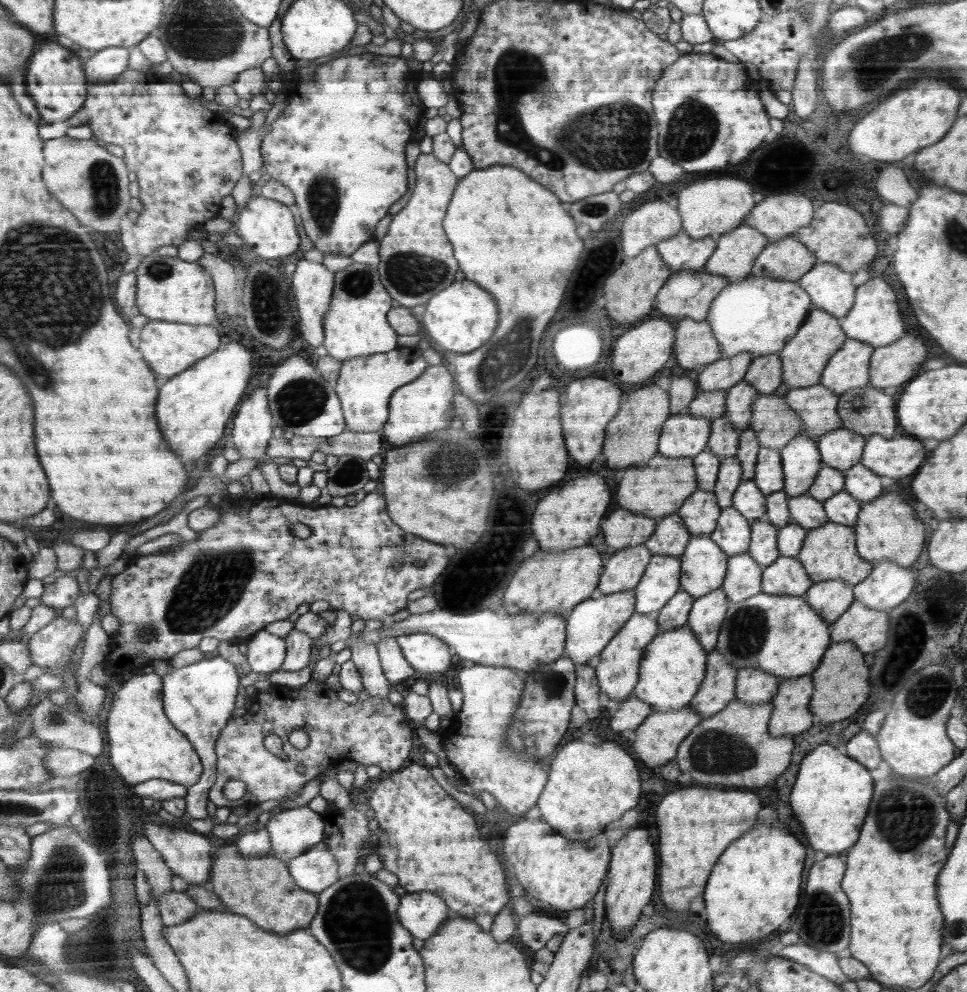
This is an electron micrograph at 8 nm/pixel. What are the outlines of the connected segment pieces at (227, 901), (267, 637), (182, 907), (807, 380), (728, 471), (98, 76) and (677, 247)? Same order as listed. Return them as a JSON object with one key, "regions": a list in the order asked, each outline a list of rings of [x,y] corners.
{"regions":[[[[225,845],[216,850],[209,884],[228,912],[256,920],[260,928],[280,936],[307,928],[318,910],[317,894],[304,890],[295,883],[285,861],[271,854],[248,859],[236,845]]],[[[264,629],[256,632],[248,645],[248,668],[255,673],[269,674],[281,668],[286,657],[284,639]]],[[[168,891],[158,900],[158,910],[165,926],[174,926],[192,918],[201,908],[183,892]]],[[[813,309],[803,326],[779,352],[783,368],[783,383],[788,384],[791,389],[819,384],[827,364],[846,340],[848,340],[847,333],[843,331],[839,318],[820,309]]],[[[737,456],[721,460],[713,493],[722,510],[733,506],[733,496],[741,481],[741,464]]],[[[124,46],[102,48],[85,64],[88,64],[87,79],[92,80],[92,84],[112,80],[114,76],[122,74],[128,68],[128,48]]],[[[683,230],[672,236],[670,240],[656,245],[663,260],[672,268],[673,274],[681,270],[703,270],[717,248],[716,237],[695,240],[688,237]]]]}

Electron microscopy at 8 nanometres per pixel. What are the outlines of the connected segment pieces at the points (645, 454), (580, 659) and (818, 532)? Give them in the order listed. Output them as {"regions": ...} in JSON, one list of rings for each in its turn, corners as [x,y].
{"regions":[[[[652,382],[625,396],[623,406],[607,426],[608,444],[604,444],[604,456],[610,468],[644,467],[659,452],[659,436],[671,413],[670,394]]],[[[633,590],[583,600],[566,617],[567,638],[564,656],[570,657],[580,666],[586,665],[592,657],[600,655],[635,613],[636,602],[637,597]]],[[[830,520],[808,533],[806,542],[803,543],[803,548],[796,558],[803,563],[803,567],[814,582],[839,578],[850,588],[860,584],[874,567],[871,561],[859,556],[855,529]]]]}

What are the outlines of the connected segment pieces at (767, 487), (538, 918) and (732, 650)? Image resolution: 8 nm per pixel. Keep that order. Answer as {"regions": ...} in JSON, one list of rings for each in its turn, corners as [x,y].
{"regions":[[[[760,447],[753,481],[764,496],[783,490],[784,473],[780,449]]],[[[538,912],[530,913],[526,917],[518,918],[517,932],[520,940],[528,948],[537,951],[547,946],[557,935],[566,935],[569,932],[567,925],[562,924],[558,918],[546,918]]],[[[760,592],[750,599],[736,604],[730,604],[726,618],[723,620],[720,631],[719,644],[715,649],[724,654],[728,662],[736,666],[736,669],[763,669],[764,673],[771,673],[780,681],[792,679],[803,675],[811,675],[823,661],[827,649],[832,644],[830,624],[806,602],[801,596],[776,596]]]]}

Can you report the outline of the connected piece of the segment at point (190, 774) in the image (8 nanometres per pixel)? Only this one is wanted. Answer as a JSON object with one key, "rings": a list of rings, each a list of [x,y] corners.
{"rings":[[[143,672],[122,683],[122,688],[113,696],[112,708],[110,708],[108,722],[106,722],[106,732],[108,732],[110,745],[110,760],[124,778],[124,782],[130,782],[135,786],[140,782],[151,780],[151,778],[159,778],[182,784],[189,789],[199,783],[202,778],[203,763],[198,750],[183,732],[172,725],[163,708],[163,680],[158,674]]]}

